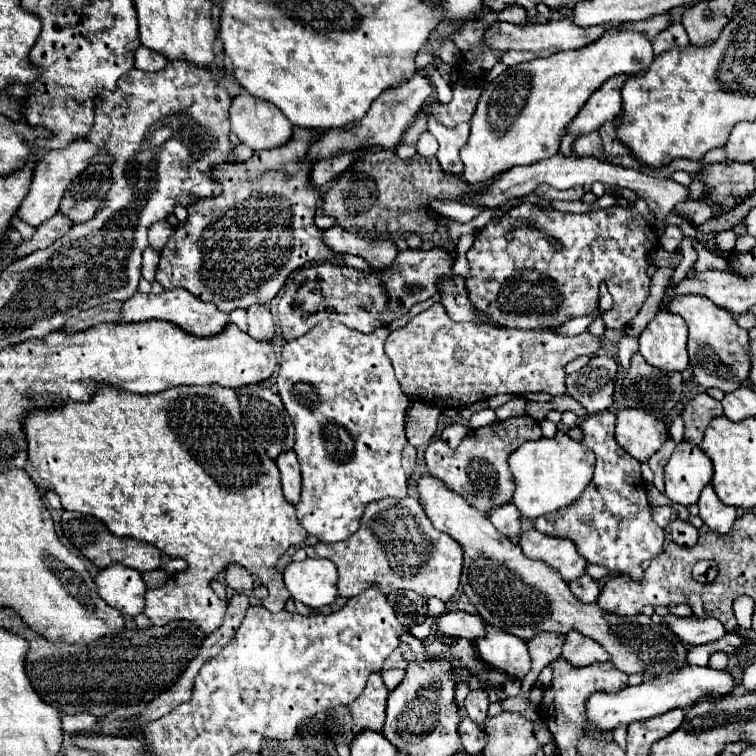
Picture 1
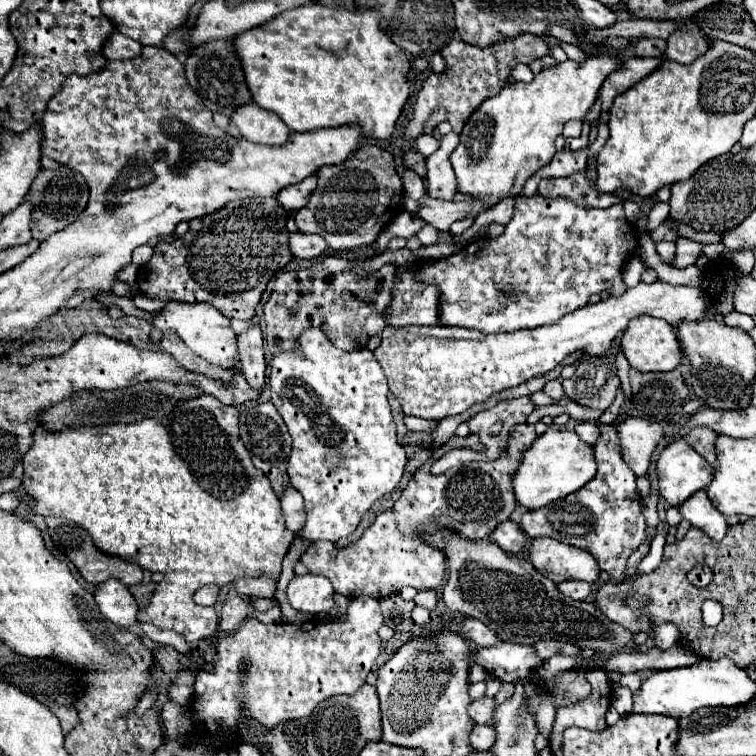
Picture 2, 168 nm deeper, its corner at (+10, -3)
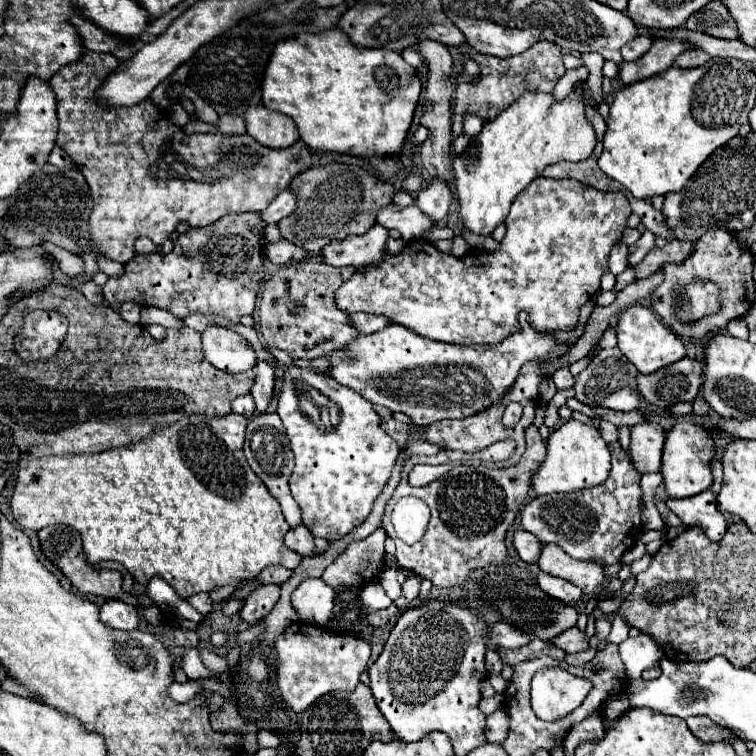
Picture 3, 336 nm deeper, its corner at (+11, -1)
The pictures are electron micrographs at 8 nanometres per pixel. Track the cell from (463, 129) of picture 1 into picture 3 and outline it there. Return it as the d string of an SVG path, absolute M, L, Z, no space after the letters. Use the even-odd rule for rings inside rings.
M434 178L424 190L418 192L416 204L422 208L424 214L432 216L436 222L444 220L450 204L452 204L452 188L444 178Z

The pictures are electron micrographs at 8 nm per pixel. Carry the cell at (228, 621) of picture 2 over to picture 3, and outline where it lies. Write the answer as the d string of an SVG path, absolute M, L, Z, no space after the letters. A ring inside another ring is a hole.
M268 584L268 586L256 588L248 596L248 600L244 602L244 606L240 610L240 618L244 622L250 622L250 624L260 622L264 616L270 614L270 610L274 608L274 604L278 602L278 596L280 596L280 586Z

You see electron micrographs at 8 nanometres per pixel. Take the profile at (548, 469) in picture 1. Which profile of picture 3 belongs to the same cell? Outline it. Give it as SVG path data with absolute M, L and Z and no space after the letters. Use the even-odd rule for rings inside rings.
M568 420L558 426L546 440L546 456L540 468L532 474L530 488L536 496L546 496L554 492L574 492L602 484L610 472L608 446L602 440L598 428L582 424L578 420Z

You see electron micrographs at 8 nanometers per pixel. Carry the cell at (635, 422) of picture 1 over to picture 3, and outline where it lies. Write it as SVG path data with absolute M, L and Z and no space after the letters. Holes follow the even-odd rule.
M640 422L630 428L630 448L628 456L632 466L644 472L660 472L660 456L666 432L660 424Z

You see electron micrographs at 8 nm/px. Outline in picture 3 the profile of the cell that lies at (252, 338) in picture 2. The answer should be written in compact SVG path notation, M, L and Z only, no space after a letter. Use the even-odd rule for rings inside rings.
M258 360L256 366L254 366L254 372L256 372L256 378L254 378L250 394L254 396L256 410L266 412L272 390L274 390L274 370L266 360Z

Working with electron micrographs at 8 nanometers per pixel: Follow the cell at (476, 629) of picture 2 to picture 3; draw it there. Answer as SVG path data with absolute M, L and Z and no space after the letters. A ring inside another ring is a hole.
M496 622L490 628L488 638L496 648L520 648L520 646L530 642L528 636L524 636L522 632L516 632L516 628L512 628L512 626L504 624L504 622Z

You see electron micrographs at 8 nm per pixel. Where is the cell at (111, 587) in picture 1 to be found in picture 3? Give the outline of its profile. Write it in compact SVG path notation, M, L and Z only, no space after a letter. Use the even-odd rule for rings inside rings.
M106 600L100 608L100 620L102 624L116 628L116 630L136 630L140 624L138 610L124 600Z

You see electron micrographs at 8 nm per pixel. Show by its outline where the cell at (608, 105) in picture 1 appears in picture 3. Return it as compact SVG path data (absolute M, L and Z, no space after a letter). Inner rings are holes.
M654 38L652 48L640 56L634 62L622 62L618 82L620 86L628 86L638 80L646 80L648 76L654 76L658 72L664 72L670 64L674 64L676 56L684 52L686 48L692 48L690 44L678 42L678 40L664 40L664 38Z

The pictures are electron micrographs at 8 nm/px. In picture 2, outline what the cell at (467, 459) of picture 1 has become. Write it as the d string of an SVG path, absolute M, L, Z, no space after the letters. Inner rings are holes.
M517 424L515 432L509 438L509 448L501 458L493 462L471 462L461 468L451 468L441 476L433 476L429 472L433 460L423 462L423 466L417 468L409 480L407 488L401 492L401 498L393 504L395 522L401 534L421 538L423 534L433 534L435 530L447 528L463 534L469 540L487 538L495 526L505 522L505 518L509 518L515 510L517 500L513 494L511 478L521 464L521 454L529 450L535 438L535 426Z

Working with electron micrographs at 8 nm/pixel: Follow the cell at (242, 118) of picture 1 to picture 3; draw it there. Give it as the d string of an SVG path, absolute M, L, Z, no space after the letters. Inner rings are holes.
M252 106L244 112L246 132L260 144L268 148L286 148L294 144L298 136L298 128L292 118L268 110L264 106Z

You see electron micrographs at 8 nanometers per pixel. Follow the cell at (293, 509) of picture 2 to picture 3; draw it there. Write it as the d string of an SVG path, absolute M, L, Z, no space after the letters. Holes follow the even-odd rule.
M298 524L286 532L286 546L302 556L314 556L314 538L304 524Z

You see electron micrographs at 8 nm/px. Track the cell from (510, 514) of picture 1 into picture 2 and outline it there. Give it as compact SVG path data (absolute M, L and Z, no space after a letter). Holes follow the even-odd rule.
M511 520L499 524L491 538L509 554L521 554L527 548L527 536L523 536L521 528Z

